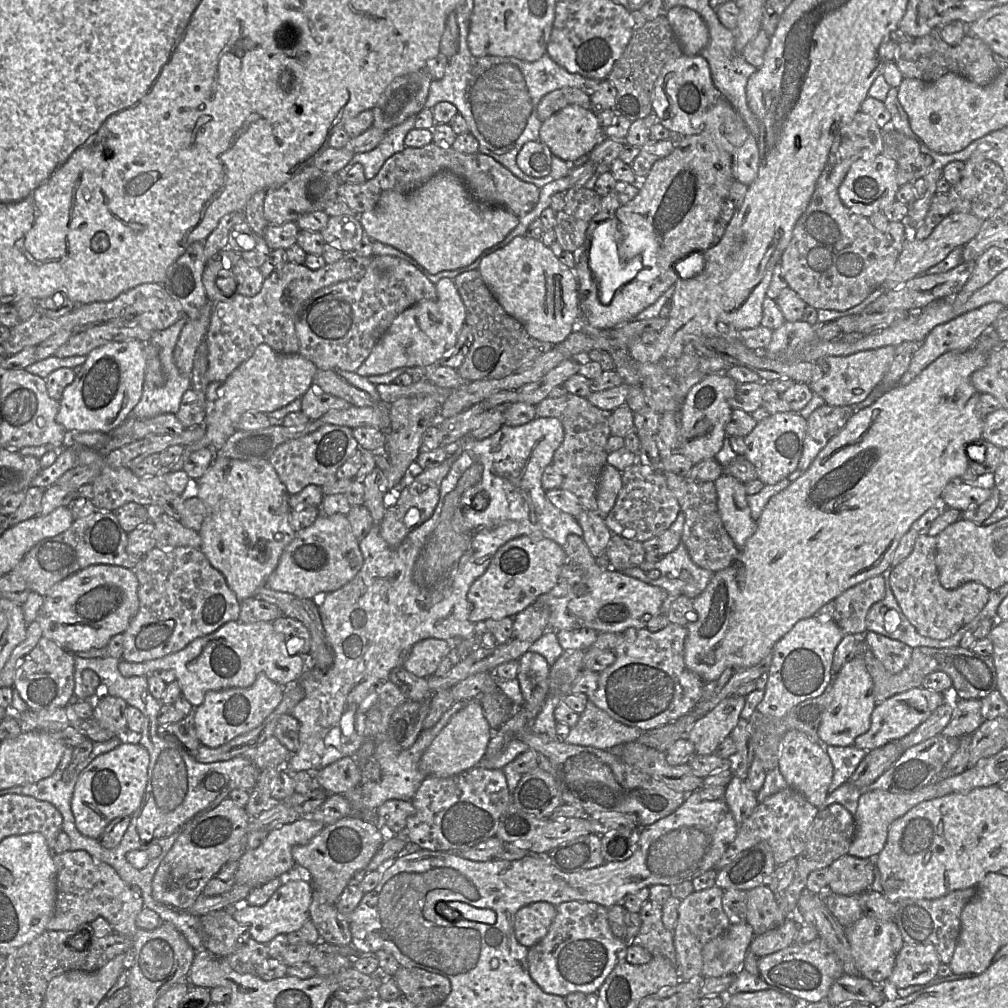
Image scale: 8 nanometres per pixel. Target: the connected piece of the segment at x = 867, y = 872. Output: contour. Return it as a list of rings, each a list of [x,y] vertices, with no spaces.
[[[849,854],[835,860],[829,867],[828,891],[839,895],[862,894],[870,890],[874,880],[874,861]]]

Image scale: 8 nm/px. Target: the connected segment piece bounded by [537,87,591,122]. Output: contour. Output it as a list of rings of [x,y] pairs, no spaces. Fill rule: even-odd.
[[[564,87],[546,94],[539,102],[537,114],[543,122],[568,105],[591,109],[590,96],[576,87]]]

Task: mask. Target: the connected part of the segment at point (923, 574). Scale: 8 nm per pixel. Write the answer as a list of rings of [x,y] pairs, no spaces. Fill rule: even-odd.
[[[918,535],[909,556],[891,569],[889,583],[903,614],[925,637],[945,640],[972,621],[989,599],[989,589],[981,583],[967,582],[947,590],[939,580],[935,563],[937,539],[935,536]]]

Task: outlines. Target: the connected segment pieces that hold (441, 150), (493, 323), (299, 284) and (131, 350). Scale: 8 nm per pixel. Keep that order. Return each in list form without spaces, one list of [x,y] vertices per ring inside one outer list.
[[[433,142],[423,147],[405,147],[404,150],[389,157],[378,174],[364,183],[341,183],[338,197],[357,214],[372,210],[385,191],[409,193],[421,187],[441,171],[450,171],[460,177],[475,201],[486,206],[502,207],[518,217],[531,212],[539,200],[540,188],[517,178],[492,157],[481,154],[464,154],[452,147],[440,147]]]
[[[478,269],[461,273],[456,276],[454,283],[466,308],[465,323],[473,334],[473,344],[457,370],[465,381],[506,377],[554,347],[549,342],[542,342],[529,336],[523,325],[499,304]]]
[[[355,251],[346,252],[337,262],[326,264],[324,267],[311,270],[304,264],[295,264],[288,261],[280,270],[264,279],[260,292],[252,297],[234,294],[227,296],[231,301],[216,302],[213,304],[210,326],[206,335],[208,349],[208,381],[224,382],[230,374],[243,362],[248,360],[255,349],[261,344],[269,345],[273,350],[283,354],[297,354],[300,350],[299,339],[295,330],[295,316],[300,306],[314,293],[338,282],[361,278],[372,257],[362,257]]]
[[[139,340],[111,342],[93,349],[81,366],[74,369],[76,375],[71,384],[64,388],[56,421],[67,431],[109,433],[130,415],[142,396],[145,379],[145,343]]]

